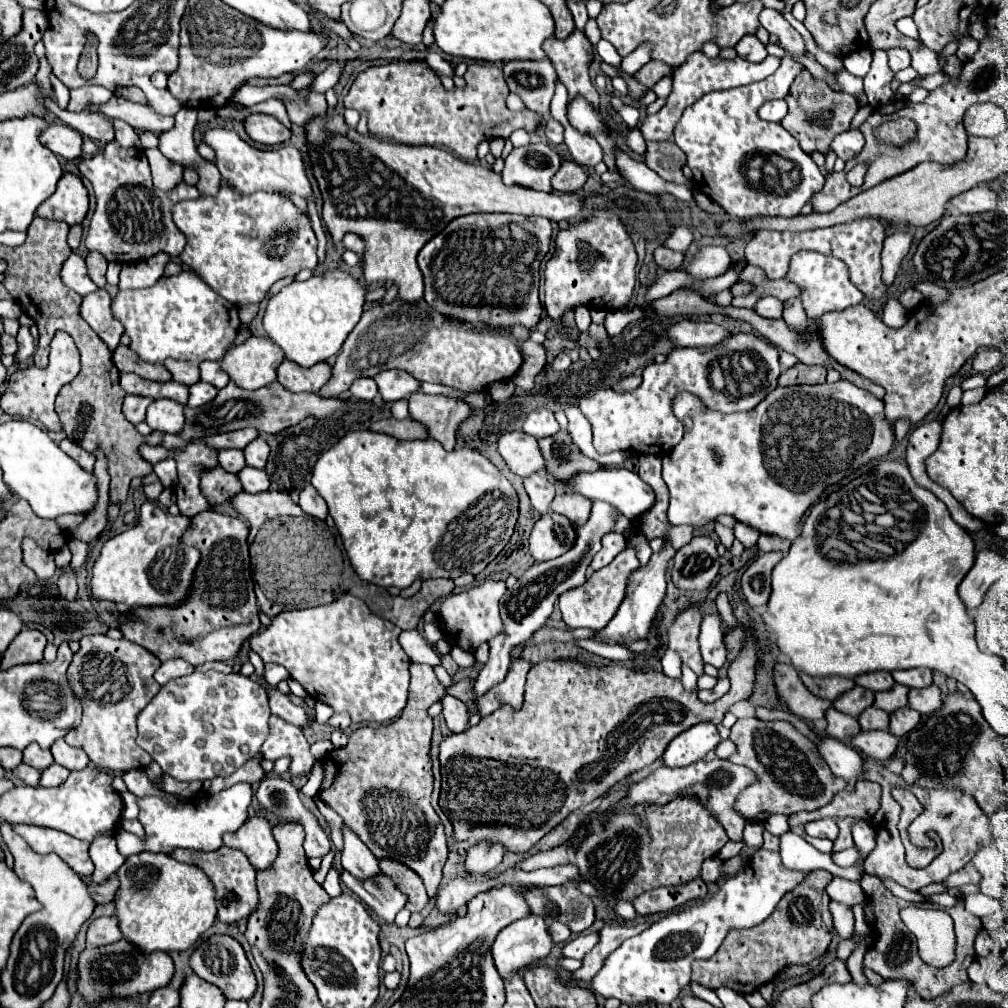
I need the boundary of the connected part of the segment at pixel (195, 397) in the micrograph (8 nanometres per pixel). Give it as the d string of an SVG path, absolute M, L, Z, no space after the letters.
M196 382L190 386L190 396L188 396L188 404L186 406L202 406L206 402L210 402L214 396L218 394L218 390L212 386L212 384L206 384L206 382Z

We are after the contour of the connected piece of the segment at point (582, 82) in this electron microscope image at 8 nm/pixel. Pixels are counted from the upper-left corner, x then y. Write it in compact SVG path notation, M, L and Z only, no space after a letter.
M574 30L566 40L548 38L544 42L546 56L554 62L554 70L560 82L568 88L570 98L582 94L594 108L600 108L600 96L590 82L590 62L594 58L594 46L588 42L586 34Z

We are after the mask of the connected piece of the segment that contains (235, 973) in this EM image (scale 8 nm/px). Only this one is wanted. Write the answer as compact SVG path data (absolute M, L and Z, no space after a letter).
M216 934L216 936L210 936L208 940L204 940L196 948L196 952L190 956L190 966L200 978L218 986L228 1000L248 1000L256 992L256 978L254 978L254 972L250 968L246 954L244 954L244 948L232 936Z

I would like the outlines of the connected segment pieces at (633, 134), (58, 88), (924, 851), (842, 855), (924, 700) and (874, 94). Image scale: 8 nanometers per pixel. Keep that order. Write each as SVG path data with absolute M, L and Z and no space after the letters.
M640 128L630 130L630 134L628 134L628 146L636 154L644 154L646 152L646 142L644 142L644 138L640 134Z
M53 73L49 79L53 87L54 100L61 109L65 110L70 100L70 90Z
M904 832L902 834L902 840L904 840L904 846L906 846L906 858L908 858L908 864L914 866L914 868L924 868L928 866L938 854L940 854L940 842L936 842L936 848L918 848L910 842L908 834Z
M846 848L846 850L840 850L840 852L834 852L832 854L832 862L846 868L846 866L852 866L858 862L858 850L856 848Z
M932 684L932 686L928 686L928 688L922 688L922 690L910 690L910 694L908 694L908 706L912 708L912 710L918 710L920 714L932 714L934 710L938 710L940 706L942 706L942 690L936 686L936 684Z
M872 50L872 58L872 68L864 76L864 92L868 96L868 104L888 104L890 100L894 100L894 92L890 90L894 72L888 68L888 54L884 50Z

